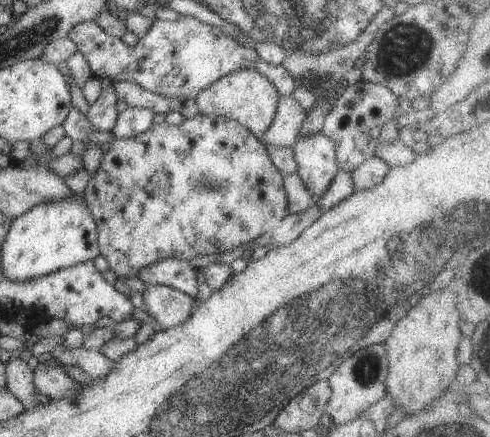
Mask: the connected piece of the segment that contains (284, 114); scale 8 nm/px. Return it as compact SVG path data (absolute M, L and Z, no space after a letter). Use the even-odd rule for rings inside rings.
M281 96L272 124L263 134L263 145L267 147L291 147L296 144L299 128L306 114L290 96Z

